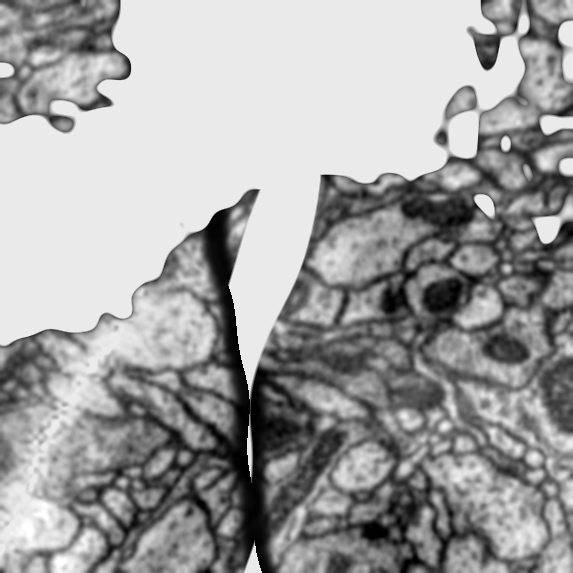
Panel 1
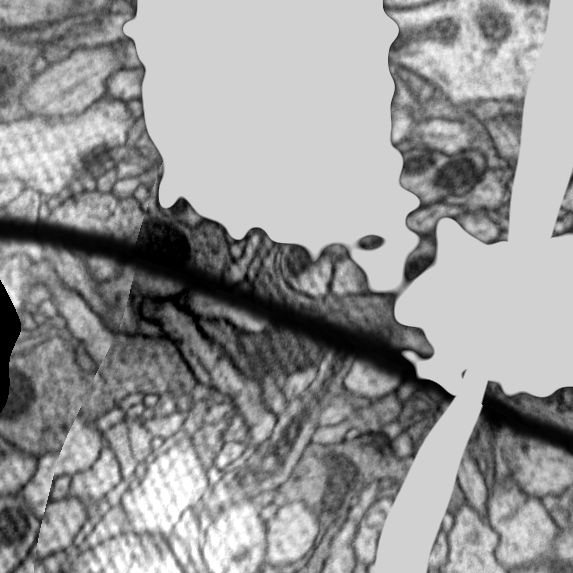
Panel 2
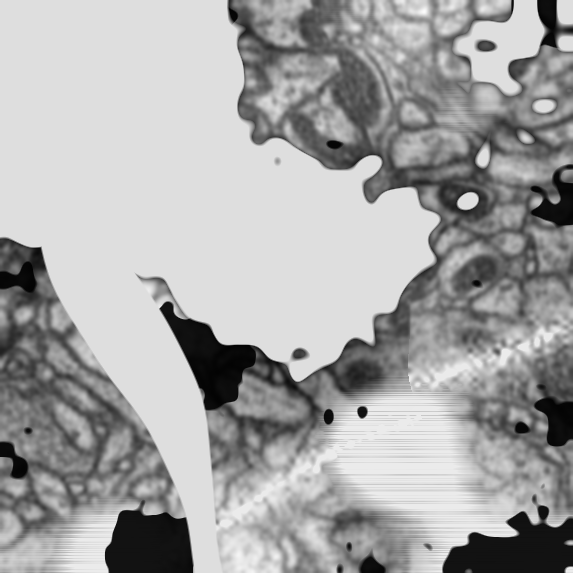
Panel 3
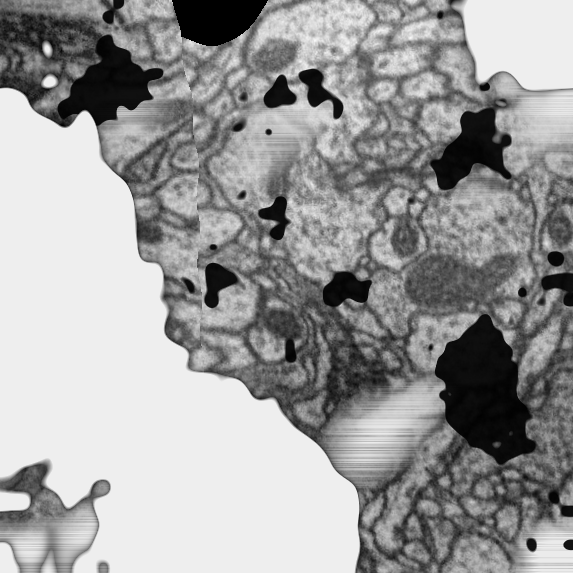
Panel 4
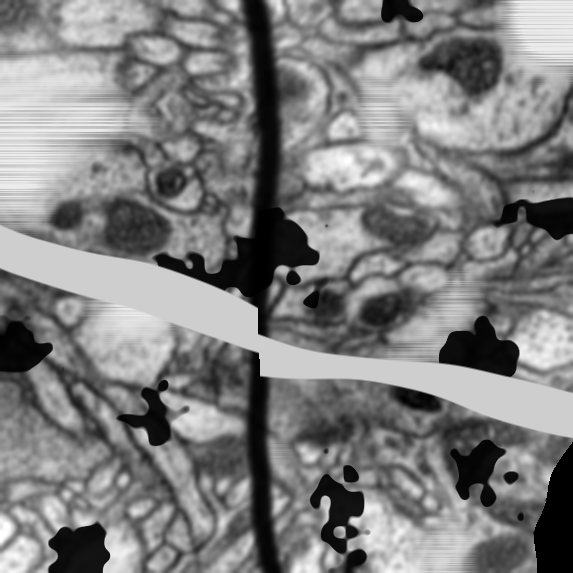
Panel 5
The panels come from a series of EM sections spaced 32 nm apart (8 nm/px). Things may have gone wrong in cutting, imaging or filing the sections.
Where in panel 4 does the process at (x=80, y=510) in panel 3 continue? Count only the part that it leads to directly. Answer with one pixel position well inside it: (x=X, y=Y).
(x=476, y=510)

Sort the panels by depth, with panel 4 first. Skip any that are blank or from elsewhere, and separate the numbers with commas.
4, 2, 1, 5, 3

